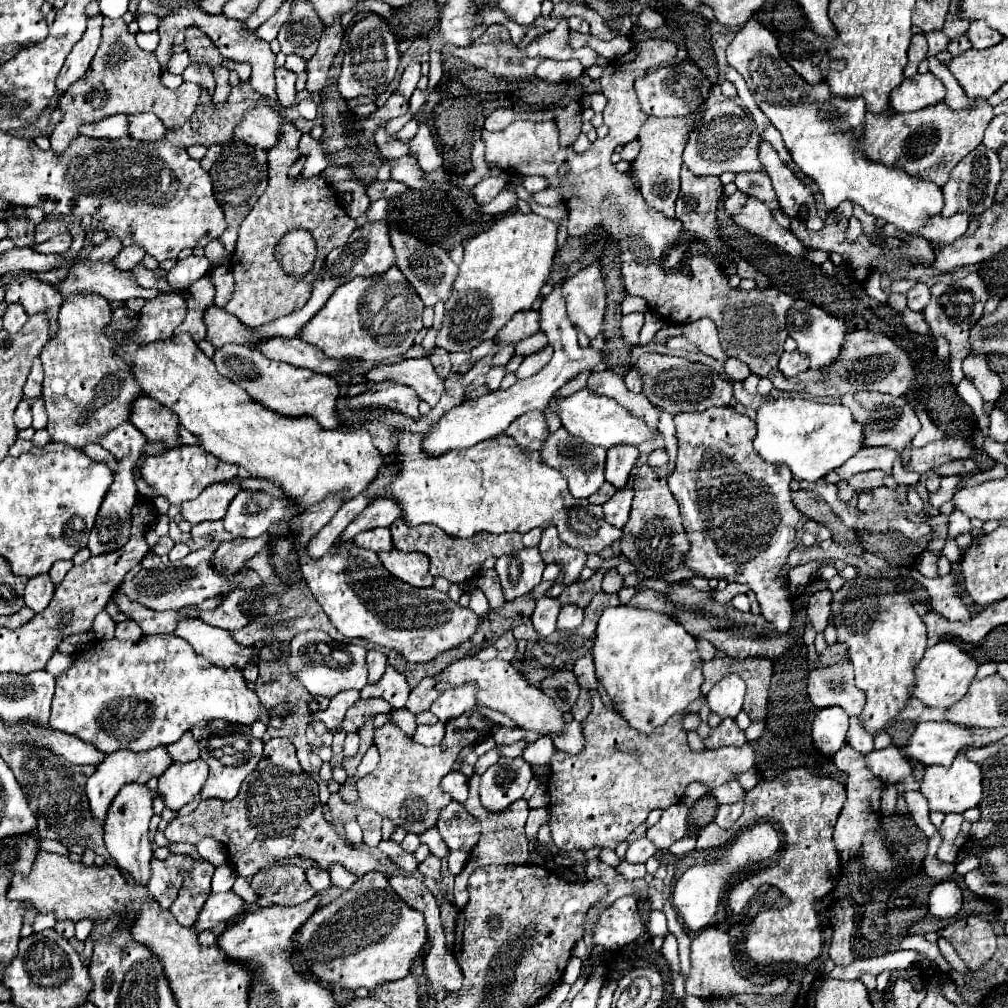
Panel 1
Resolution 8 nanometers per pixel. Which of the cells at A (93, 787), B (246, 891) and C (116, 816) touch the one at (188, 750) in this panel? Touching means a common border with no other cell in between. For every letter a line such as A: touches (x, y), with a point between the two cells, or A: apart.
A: touches (169, 753)
B: apart
C: apart

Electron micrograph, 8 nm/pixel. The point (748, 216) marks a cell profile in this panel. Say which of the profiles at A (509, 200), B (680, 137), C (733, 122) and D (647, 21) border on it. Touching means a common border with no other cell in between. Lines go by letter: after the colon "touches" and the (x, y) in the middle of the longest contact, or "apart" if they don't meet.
A: apart
B: apart
C: apart
D: apart

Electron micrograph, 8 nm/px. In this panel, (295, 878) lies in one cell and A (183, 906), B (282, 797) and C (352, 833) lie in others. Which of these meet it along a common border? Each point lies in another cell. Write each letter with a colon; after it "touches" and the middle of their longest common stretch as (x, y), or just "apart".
A: apart
B: touches (259, 871)
C: apart

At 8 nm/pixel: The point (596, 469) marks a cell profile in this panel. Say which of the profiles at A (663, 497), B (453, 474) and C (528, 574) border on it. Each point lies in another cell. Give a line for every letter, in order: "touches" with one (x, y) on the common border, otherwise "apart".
A: apart
B: touches (562, 477)
C: apart

